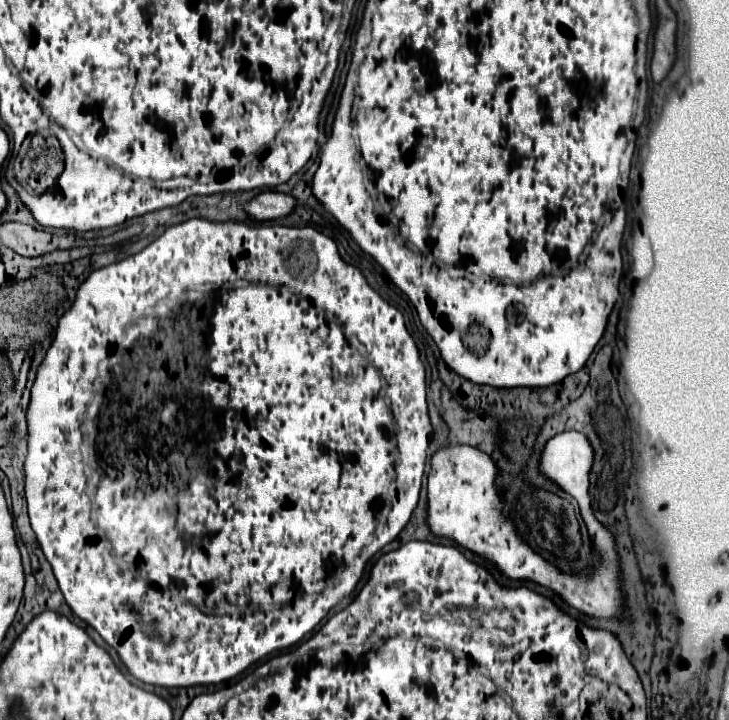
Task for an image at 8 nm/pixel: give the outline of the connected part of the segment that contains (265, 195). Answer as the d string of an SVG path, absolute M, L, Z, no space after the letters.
M263 191L255 195L245 205L245 213L253 221L269 221L277 217L285 217L293 211L295 199L291 195L283 195L277 191Z

